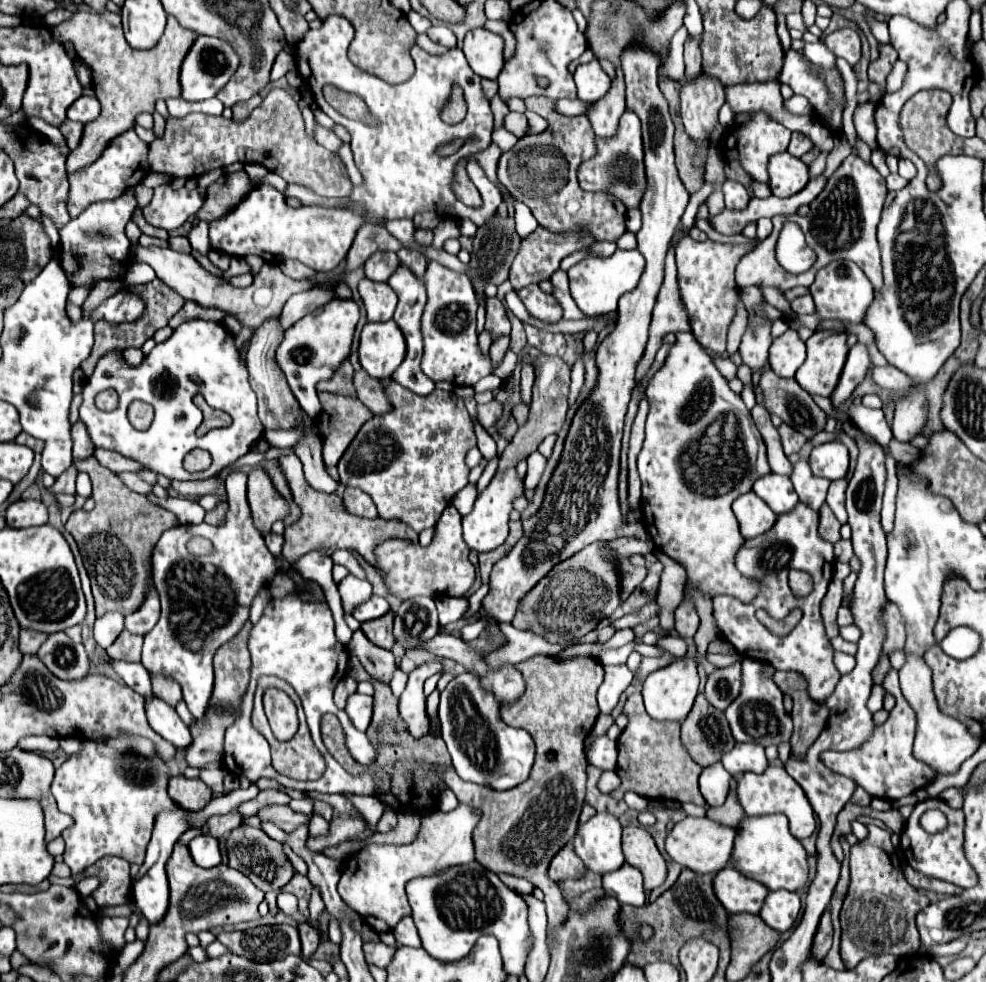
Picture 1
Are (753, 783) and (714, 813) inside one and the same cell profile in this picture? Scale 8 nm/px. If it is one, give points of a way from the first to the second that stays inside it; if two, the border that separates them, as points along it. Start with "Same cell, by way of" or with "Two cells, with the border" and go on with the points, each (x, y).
Two cells, with the border (737, 775), (737, 795), (740, 804), (744, 807), (744, 812), (746, 812), (747, 817)

